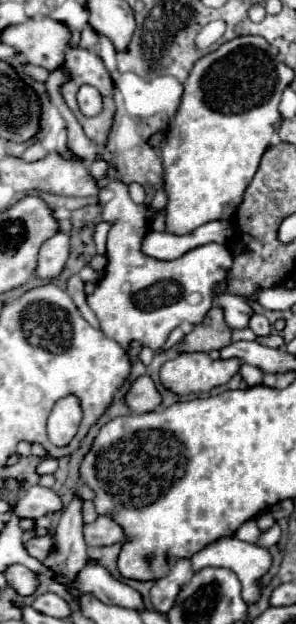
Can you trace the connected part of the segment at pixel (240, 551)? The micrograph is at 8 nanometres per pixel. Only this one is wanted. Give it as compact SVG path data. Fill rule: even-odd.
M229 537L219 539L217 543L205 547L205 551L193 555L191 565L195 573L205 567L227 567L235 571L243 585L243 599L247 603L253 603L259 599L257 581L263 573L269 571L271 555L267 549L239 541L237 537Z

